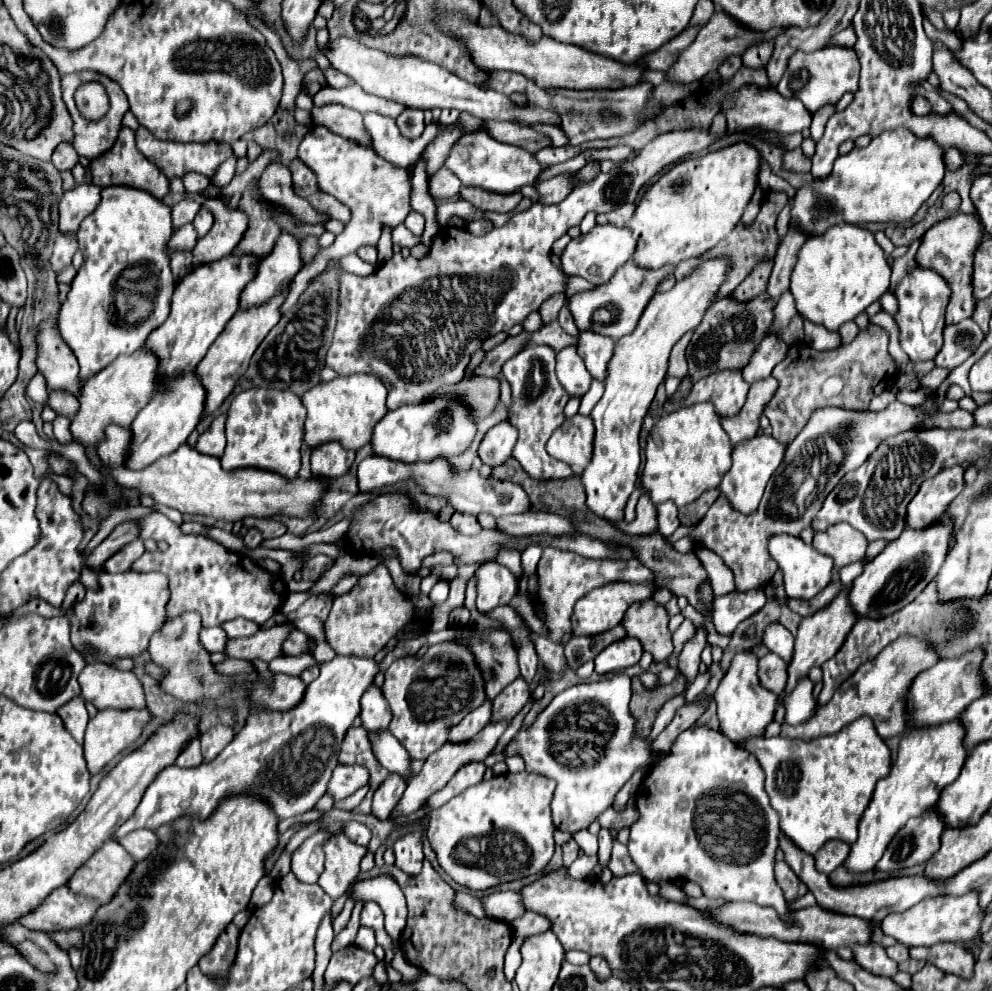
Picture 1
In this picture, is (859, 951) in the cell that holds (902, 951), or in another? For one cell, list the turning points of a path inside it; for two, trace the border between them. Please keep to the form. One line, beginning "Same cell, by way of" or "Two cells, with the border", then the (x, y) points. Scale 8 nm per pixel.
Two cells, with the border (885, 949), (886, 954), (892, 960), (895, 960), (897, 963), (899, 963)

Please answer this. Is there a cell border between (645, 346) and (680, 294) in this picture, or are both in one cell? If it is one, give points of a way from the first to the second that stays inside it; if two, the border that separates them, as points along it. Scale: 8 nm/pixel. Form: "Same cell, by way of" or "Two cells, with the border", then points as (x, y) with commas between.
Same cell, by way of (663, 320)

